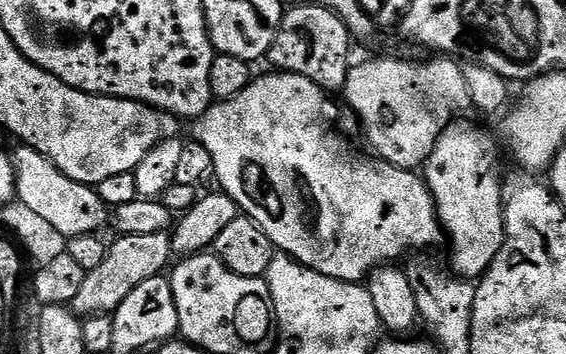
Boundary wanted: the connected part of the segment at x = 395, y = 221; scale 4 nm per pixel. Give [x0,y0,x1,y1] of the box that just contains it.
[194,74,446,284]

